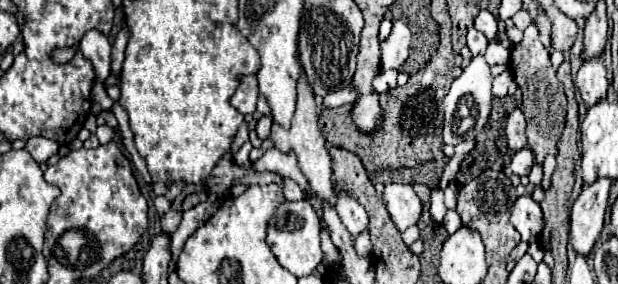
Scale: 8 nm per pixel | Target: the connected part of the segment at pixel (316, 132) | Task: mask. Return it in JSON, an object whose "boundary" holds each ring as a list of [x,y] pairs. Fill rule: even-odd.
{"boundary":[[[300,76],[298,82],[298,102],[296,102],[296,114],[292,118],[292,126],[284,128],[278,122],[272,122],[272,134],[270,140],[274,142],[274,148],[278,148],[280,152],[294,152],[298,158],[298,166],[302,170],[302,174],[308,180],[308,188],[314,192],[312,196],[304,194],[304,200],[308,200],[312,204],[312,208],[316,210],[316,214],[320,216],[320,226],[322,230],[328,232],[328,224],[324,222],[322,214],[324,214],[324,204],[330,202],[334,198],[334,182],[332,182],[332,156],[328,154],[328,144],[326,138],[320,130],[318,124],[318,112],[316,112],[316,102],[314,102],[314,94],[312,94],[312,86],[308,86],[306,76]]]}

